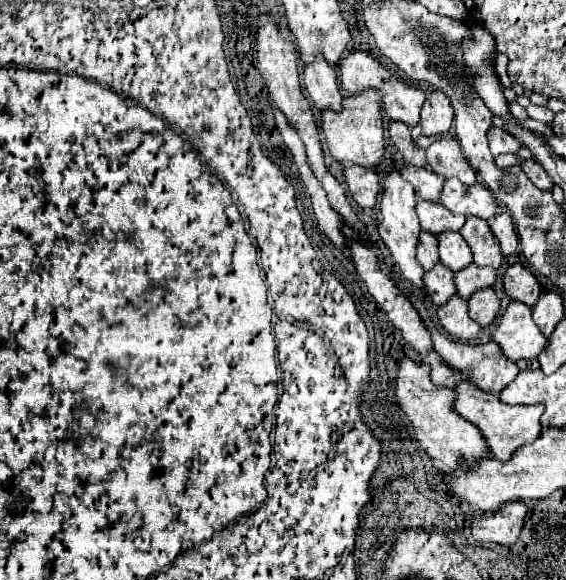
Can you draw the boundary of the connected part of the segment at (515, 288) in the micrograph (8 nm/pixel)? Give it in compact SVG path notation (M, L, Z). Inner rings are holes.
M514 263L506 269L506 273L502 275L502 287L512 301L520 301L528 307L536 305L536 299L542 291L536 277L520 263Z

